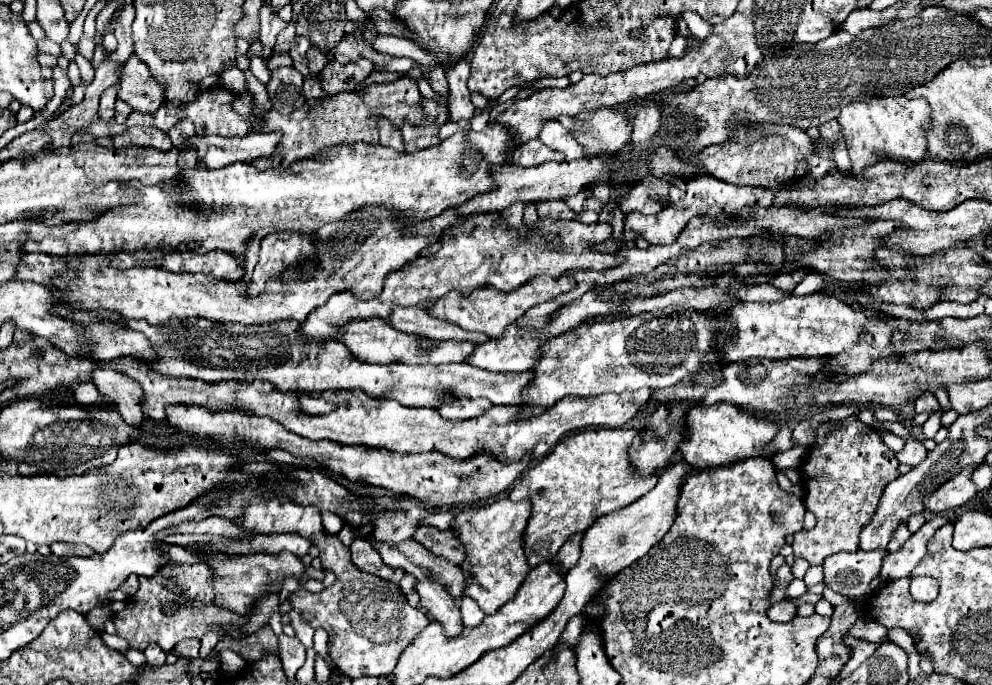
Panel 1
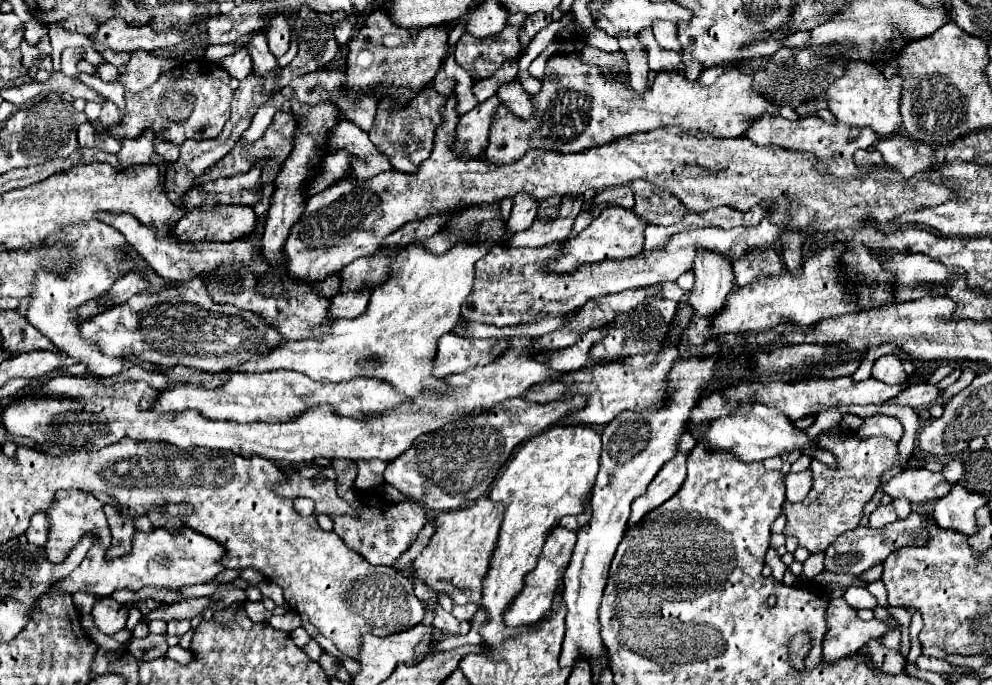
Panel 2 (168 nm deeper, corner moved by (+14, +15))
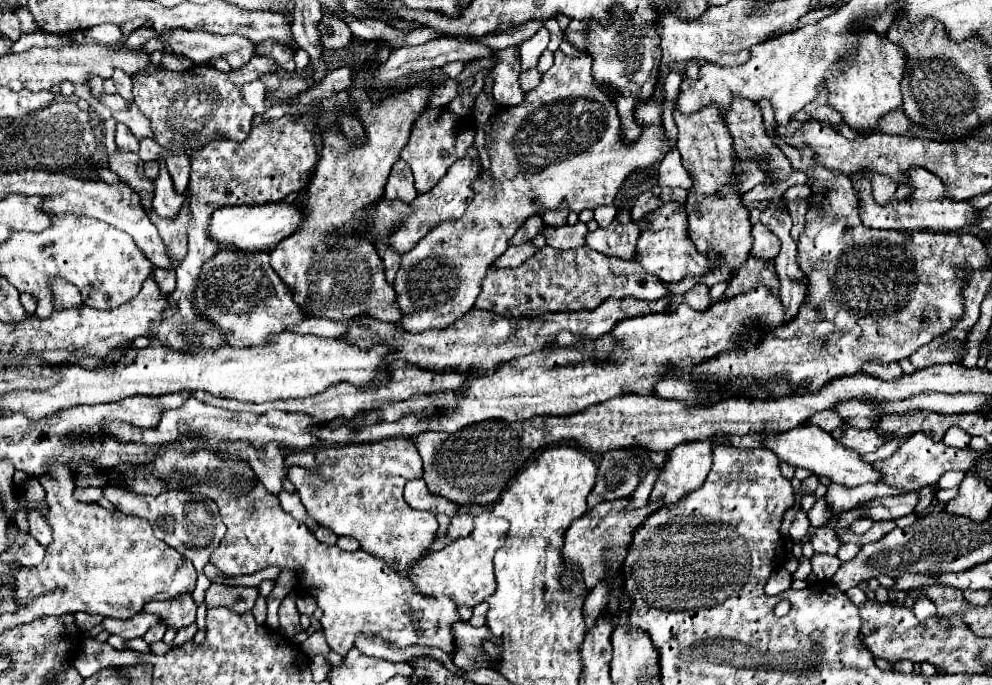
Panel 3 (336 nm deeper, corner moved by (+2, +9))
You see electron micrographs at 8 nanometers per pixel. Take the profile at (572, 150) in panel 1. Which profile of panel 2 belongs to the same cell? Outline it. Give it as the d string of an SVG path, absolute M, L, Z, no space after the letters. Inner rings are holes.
M512 81L512 83L504 83L498 93L496 93L502 103L520 119L526 119L526 117L532 117L534 115L534 103L530 99L530 95L522 89L522 85L518 81Z

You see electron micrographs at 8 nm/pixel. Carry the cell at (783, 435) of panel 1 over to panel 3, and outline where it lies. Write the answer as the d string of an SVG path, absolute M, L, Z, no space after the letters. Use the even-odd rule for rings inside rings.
M836 427L832 433L830 433L836 441L840 441L842 445L858 451L860 455L868 453L868 451L876 451L880 445L884 445L888 441L888 437L884 435L878 435L874 429L856 429L856 427Z

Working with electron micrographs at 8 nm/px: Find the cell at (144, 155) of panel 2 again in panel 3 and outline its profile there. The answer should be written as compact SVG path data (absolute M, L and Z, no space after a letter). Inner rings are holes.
M158 159L158 161L160 161L160 175L154 181L156 189L154 189L152 209L156 211L156 215L166 217L166 219L172 219L172 217L176 217L180 213L180 207L184 205L186 197L184 195L178 195L174 191L174 185L172 185L172 179L170 179L168 169L164 165L164 159Z

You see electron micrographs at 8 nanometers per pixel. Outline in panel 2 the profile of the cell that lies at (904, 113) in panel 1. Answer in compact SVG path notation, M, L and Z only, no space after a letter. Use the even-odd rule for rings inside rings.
M850 61L844 75L826 89L824 99L836 119L852 127L870 127L880 137L892 137L902 127L900 89L902 89L900 75L894 75L892 79L884 79L884 75L872 65L864 61Z

